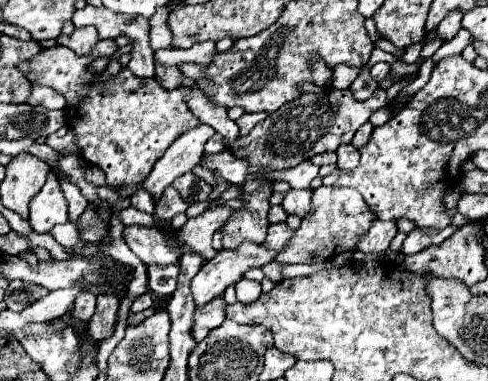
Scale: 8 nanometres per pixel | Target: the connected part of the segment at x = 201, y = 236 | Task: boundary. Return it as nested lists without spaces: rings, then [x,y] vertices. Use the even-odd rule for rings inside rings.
[[[227,206],[207,208],[201,216],[189,218],[175,232],[175,240],[179,246],[185,246],[193,252],[199,252],[199,256],[203,256],[203,260],[211,260],[217,254],[211,248],[211,238],[227,222],[229,216],[231,216],[231,208],[227,208]]]

